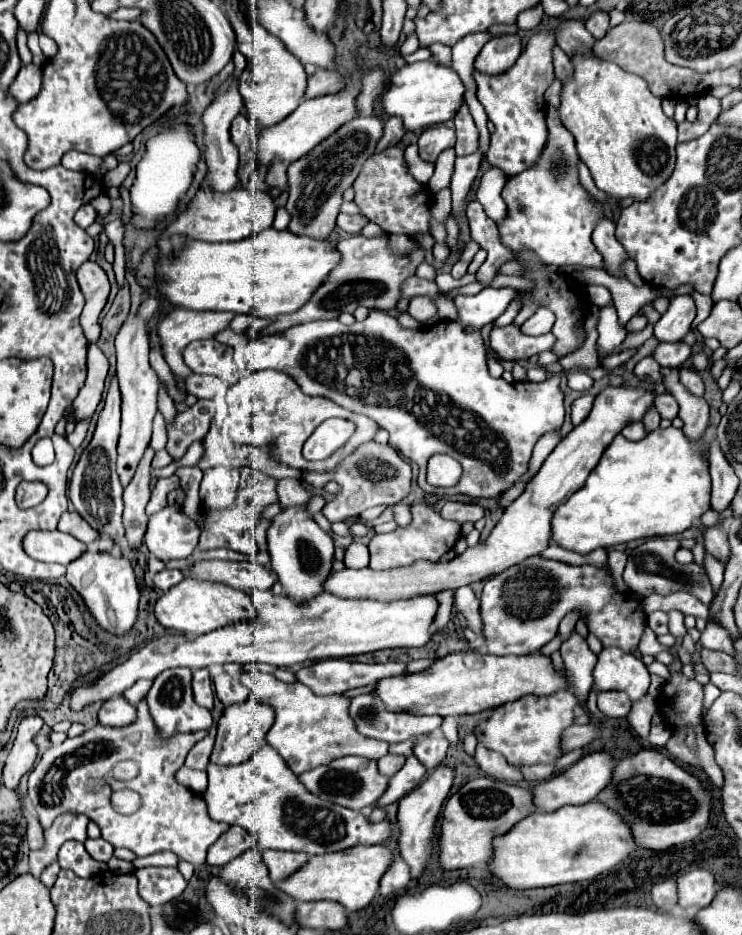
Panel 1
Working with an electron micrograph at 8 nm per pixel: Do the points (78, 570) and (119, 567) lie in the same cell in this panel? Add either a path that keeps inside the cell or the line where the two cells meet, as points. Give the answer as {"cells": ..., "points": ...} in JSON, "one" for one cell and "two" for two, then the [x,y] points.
{"cells":"one","points":[[95,557]]}

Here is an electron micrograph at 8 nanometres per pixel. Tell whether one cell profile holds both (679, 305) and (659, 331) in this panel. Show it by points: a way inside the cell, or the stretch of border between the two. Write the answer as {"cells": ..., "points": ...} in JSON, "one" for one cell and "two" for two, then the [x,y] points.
{"cells":"one","points":[[668,319]]}

